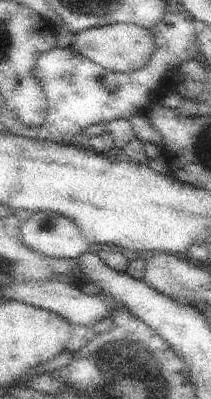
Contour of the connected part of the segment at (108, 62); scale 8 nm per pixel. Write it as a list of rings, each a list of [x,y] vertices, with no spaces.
[[[114,23],[87,28],[74,36],[71,47],[105,70],[117,73],[140,70],[149,63],[157,50],[157,44],[151,30],[134,23]]]

